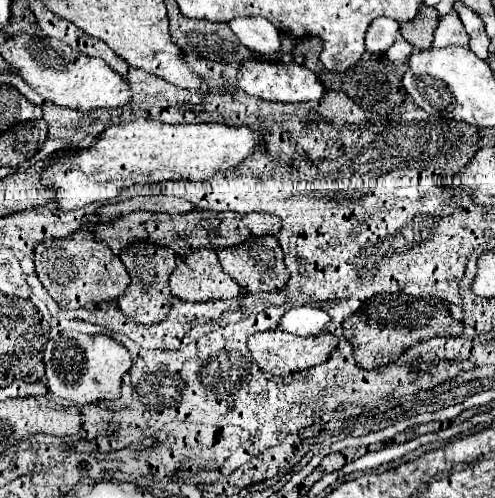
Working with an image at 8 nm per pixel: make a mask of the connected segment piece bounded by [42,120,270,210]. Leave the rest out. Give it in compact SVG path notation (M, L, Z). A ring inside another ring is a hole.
M134 120L128 124L118 124L106 128L98 142L90 148L80 150L78 154L68 154L62 160L48 166L42 174L42 184L48 188L48 194L54 198L58 208L62 210L76 210L92 202L112 200L120 190L132 184L152 184L164 180L210 180L216 172L234 170L244 162L248 156L262 146L262 138L270 136L270 132L258 132L250 126L224 126L224 124L164 124L156 120Z

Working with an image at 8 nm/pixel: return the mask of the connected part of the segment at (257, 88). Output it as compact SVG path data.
M258 60L244 62L238 72L238 86L246 94L268 102L310 102L320 100L324 94L324 86L316 78L316 74L306 66L294 62L258 62Z

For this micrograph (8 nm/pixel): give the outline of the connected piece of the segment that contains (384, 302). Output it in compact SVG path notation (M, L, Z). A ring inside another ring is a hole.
M390 290L390 294L378 294L376 298L368 298L360 306L356 318L356 364L364 370L380 368L398 360L404 350L422 340L434 336L458 336L462 332L462 324L452 320L444 302L438 298L414 298L396 290ZM376 298L380 308L374 306Z

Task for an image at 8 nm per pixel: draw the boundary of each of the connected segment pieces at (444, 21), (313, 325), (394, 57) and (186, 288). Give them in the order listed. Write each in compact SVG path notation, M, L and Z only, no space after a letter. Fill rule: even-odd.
M452 10L446 16L440 16L440 22L434 30L434 48L444 48L450 44L460 44L460 46L468 46L468 34L458 18L458 12Z
M300 306L300 308L292 308L284 312L276 328L296 336L310 336L310 334L324 332L328 324L330 324L330 316L324 310Z
M398 38L398 40L388 48L386 56L388 56L388 60L392 60L392 62L406 62L408 56L412 54L412 50L414 50L414 48L412 48L406 40Z
M200 248L192 256L178 256L176 258L176 268L170 274L170 290L176 298L180 300L190 300L190 302L202 302L202 300L212 300L212 298L236 298L240 294L240 286L224 274L216 250Z

